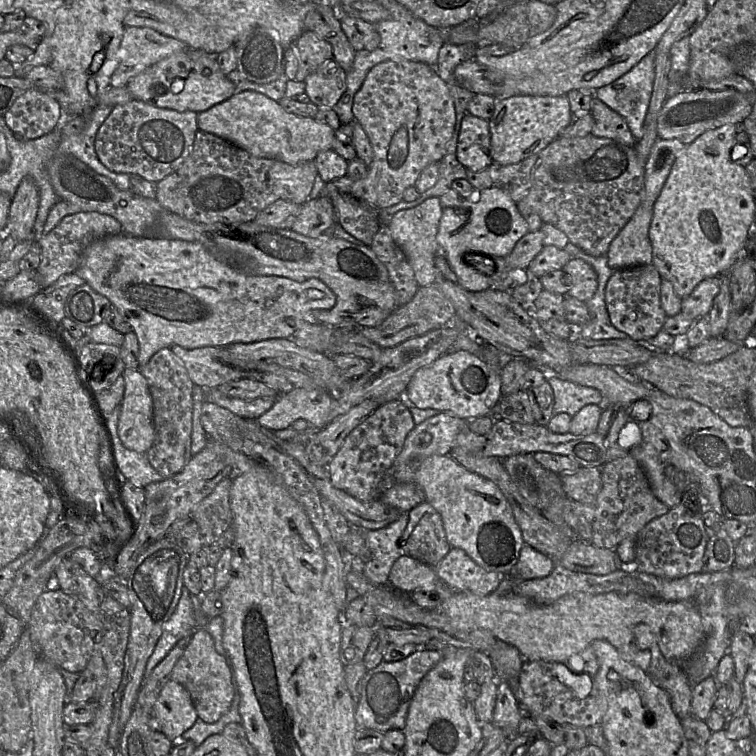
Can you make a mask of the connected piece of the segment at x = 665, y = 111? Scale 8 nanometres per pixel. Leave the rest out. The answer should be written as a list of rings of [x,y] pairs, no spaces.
[[[698,88],[695,90],[679,90],[667,98],[658,114],[658,138],[676,138],[688,145],[707,130],[715,129],[725,124],[741,125],[744,119],[752,112],[752,109],[752,101],[735,89],[710,90]]]

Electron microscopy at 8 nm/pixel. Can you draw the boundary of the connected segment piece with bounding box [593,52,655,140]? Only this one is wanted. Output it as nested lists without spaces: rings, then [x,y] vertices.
[[[653,52],[612,83],[593,91],[627,122],[632,135],[641,139],[655,79]]]

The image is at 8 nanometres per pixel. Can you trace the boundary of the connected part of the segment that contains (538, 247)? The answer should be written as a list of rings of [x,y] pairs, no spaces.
[[[542,230],[535,232],[528,232],[524,235],[515,245],[512,252],[504,257],[482,257],[480,260],[486,260],[484,264],[485,274],[493,275],[491,278],[491,286],[489,289],[501,292],[509,292],[516,288],[517,286],[523,284],[526,281],[525,269],[529,268],[532,260],[542,251],[544,247],[543,244],[544,233]]]

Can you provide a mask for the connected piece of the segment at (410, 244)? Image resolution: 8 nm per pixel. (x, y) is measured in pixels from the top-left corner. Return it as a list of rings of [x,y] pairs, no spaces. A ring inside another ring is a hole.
[[[431,197],[414,208],[404,209],[394,214],[389,221],[389,228],[395,243],[404,252],[411,265],[419,287],[433,284],[436,279],[434,259],[439,253],[437,233],[443,207],[439,197]]]

